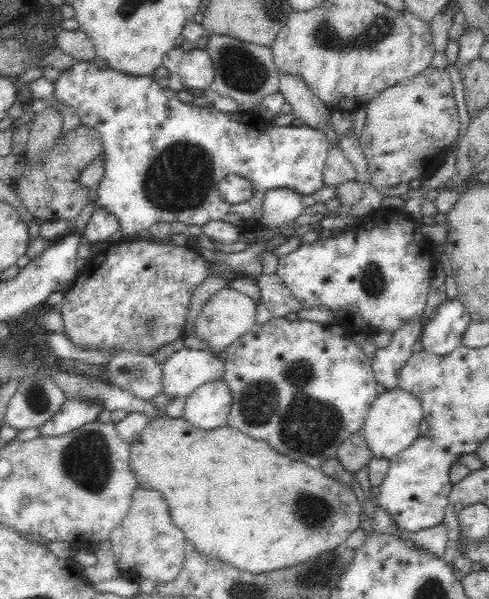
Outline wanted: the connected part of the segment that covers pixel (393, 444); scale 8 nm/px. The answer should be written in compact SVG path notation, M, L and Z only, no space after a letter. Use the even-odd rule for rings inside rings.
M393 387L381 393L372 403L368 417L360 428L374 457L390 459L399 451L413 447L418 440L419 425L424 419L421 401L402 388Z

